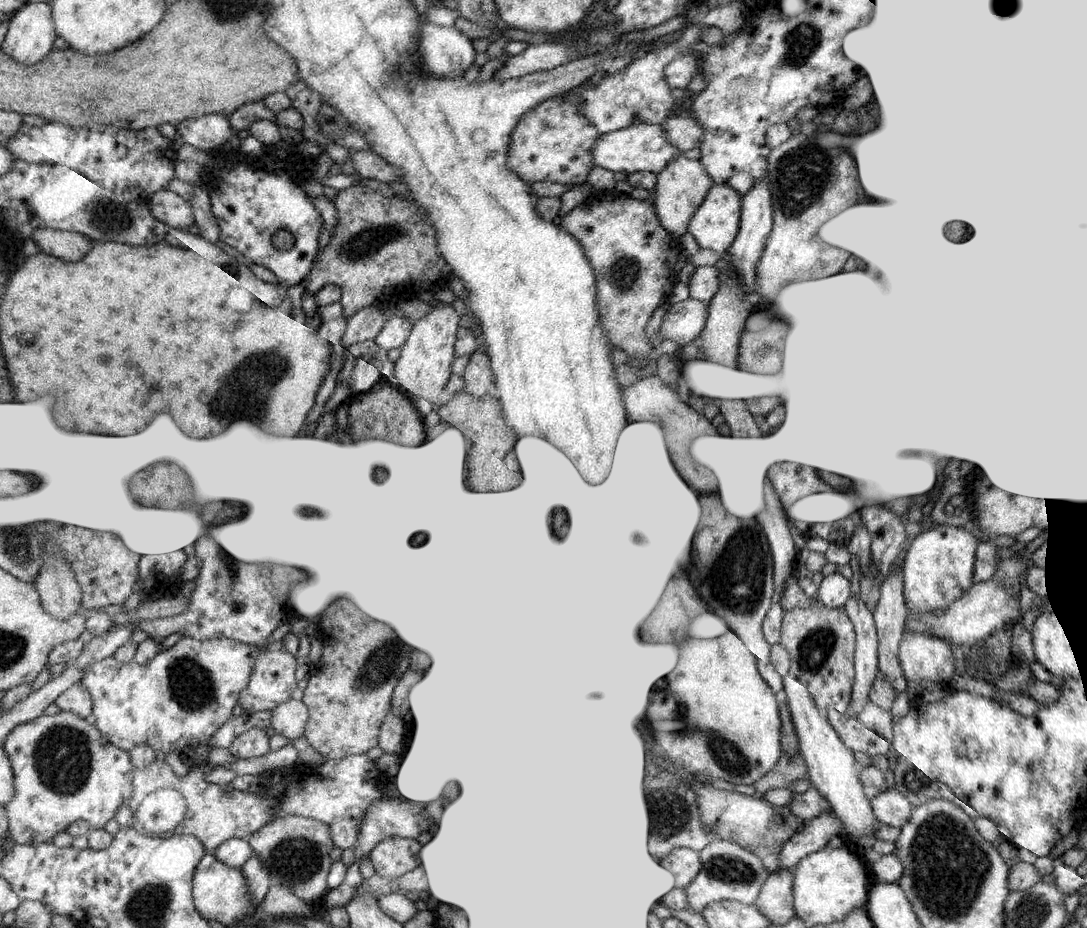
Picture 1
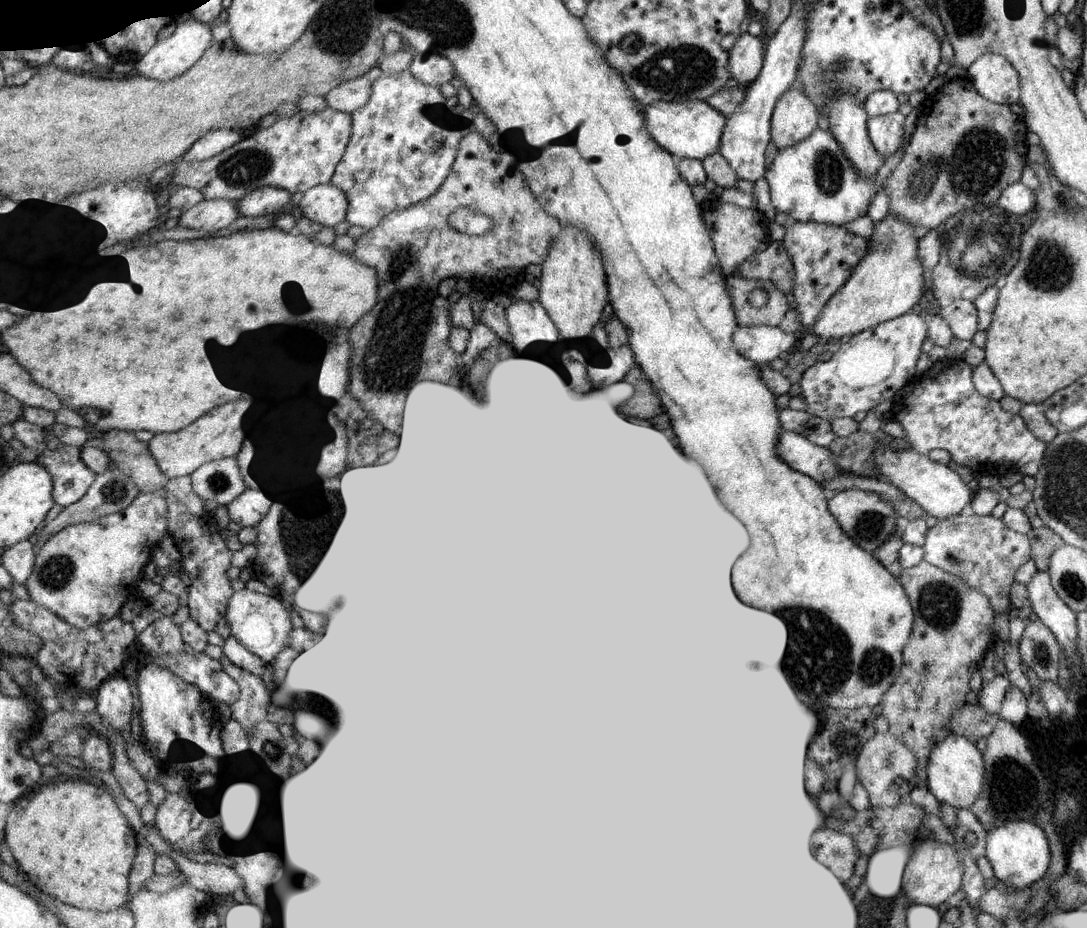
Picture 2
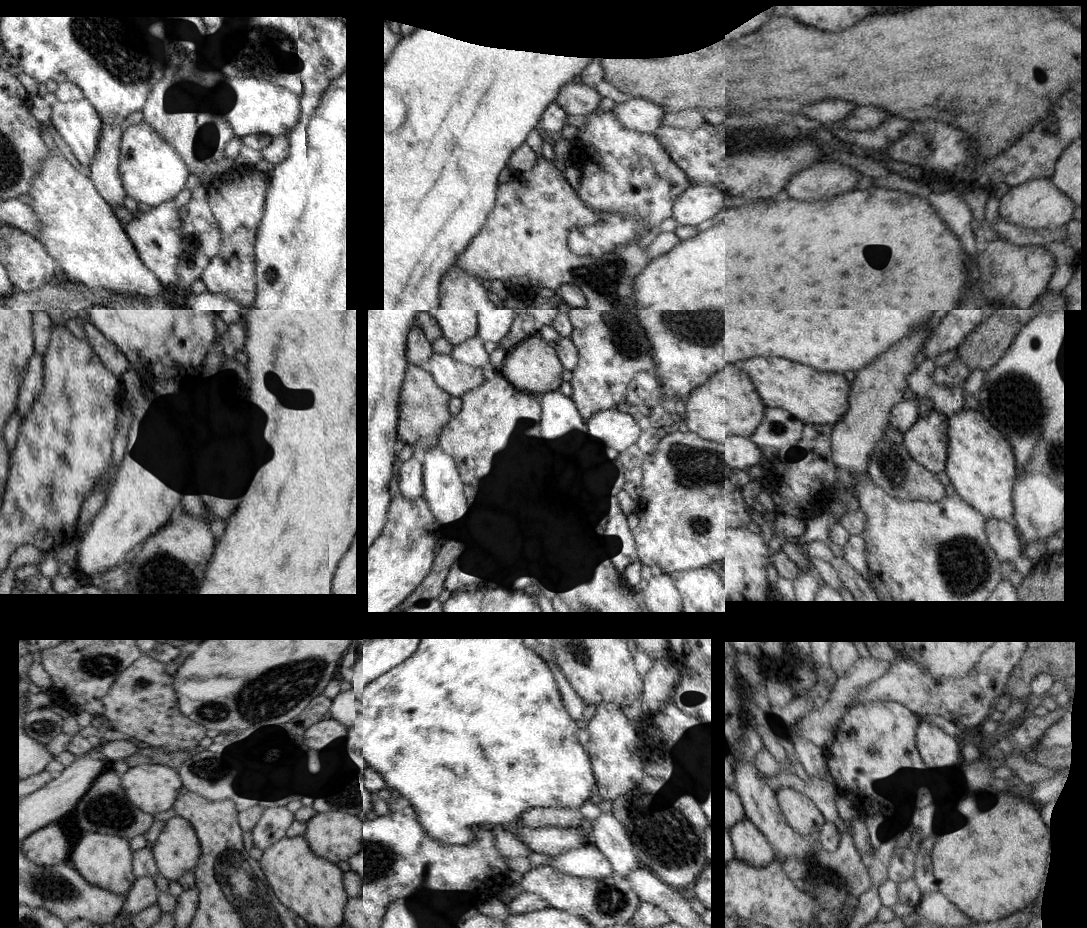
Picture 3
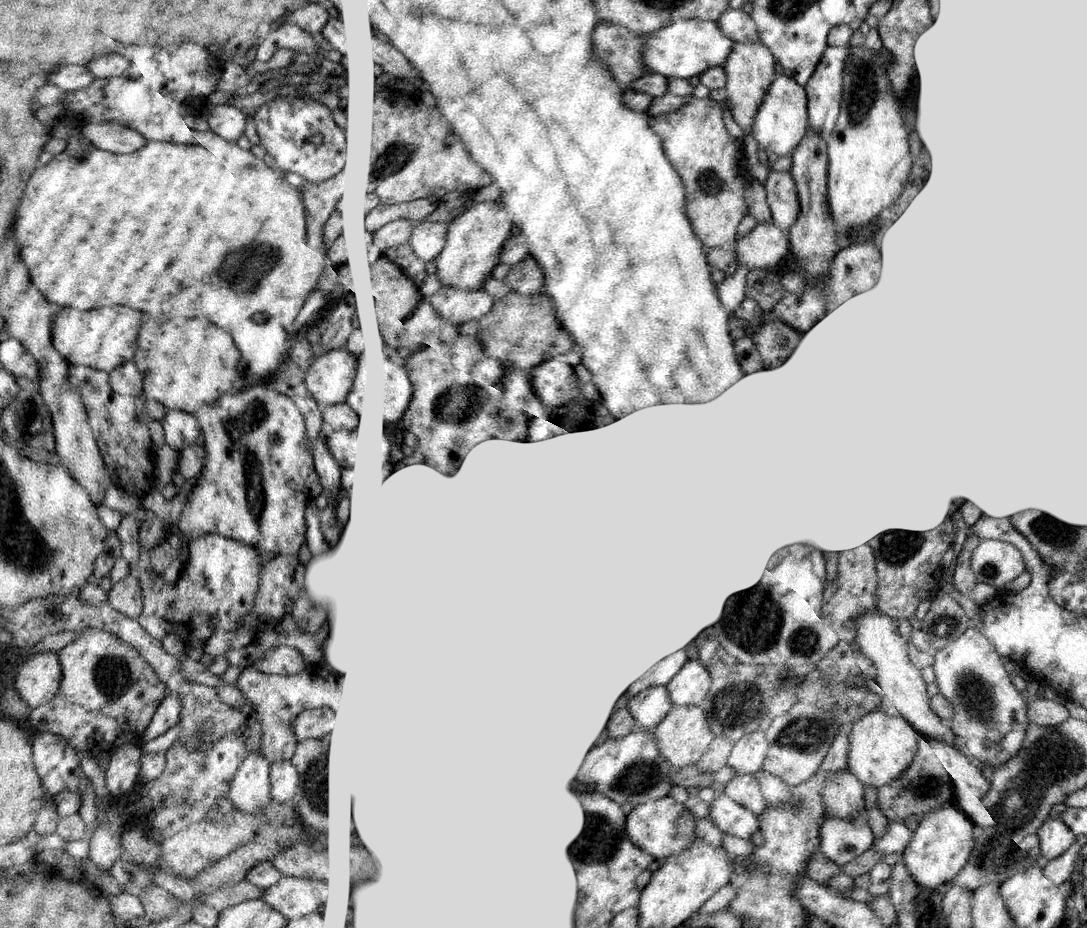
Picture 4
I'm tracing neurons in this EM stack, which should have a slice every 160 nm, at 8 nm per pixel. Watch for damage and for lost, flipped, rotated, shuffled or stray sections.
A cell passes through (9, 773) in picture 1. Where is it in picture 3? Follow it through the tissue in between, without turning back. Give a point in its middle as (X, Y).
(940, 753)

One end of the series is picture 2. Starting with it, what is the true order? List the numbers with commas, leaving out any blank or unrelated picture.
2, 3, 4, 1

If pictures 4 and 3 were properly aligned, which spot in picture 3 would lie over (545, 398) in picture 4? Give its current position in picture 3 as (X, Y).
(430, 501)

